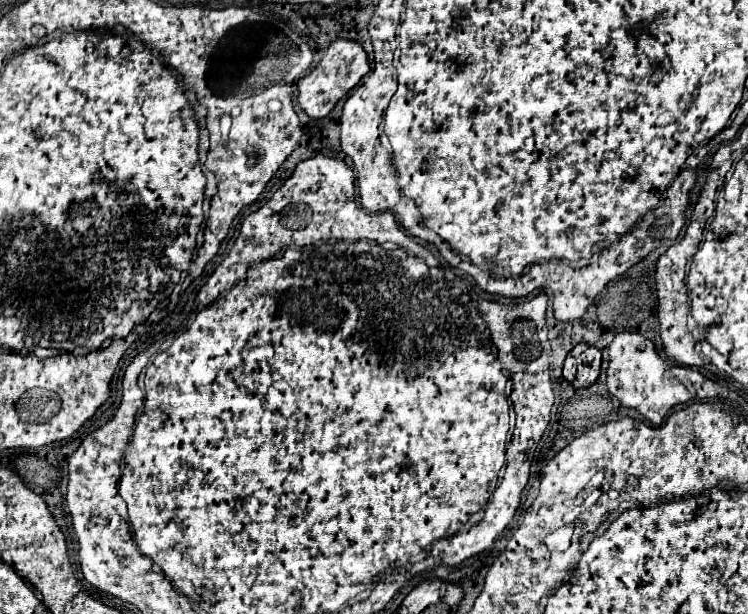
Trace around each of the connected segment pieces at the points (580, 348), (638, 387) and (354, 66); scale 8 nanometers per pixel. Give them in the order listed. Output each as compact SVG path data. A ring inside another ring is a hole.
M580 343L568 353L564 361L564 379L576 389L590 387L598 379L600 363L602 363L600 351L596 347Z
M622 331L614 337L614 341L608 347L610 365L608 365L608 391L618 397L626 407L638 409L650 423L660 425L666 417L666 413L678 405L688 401L702 401L702 399L724 399L728 395L728 389L722 387L718 381L712 381L704 377L700 371L682 367L682 365L670 365L664 361L656 349L654 343L642 337L640 333Z
M336 39L330 43L326 49L322 61L316 65L316 69L308 75L304 75L298 81L298 105L312 117L312 119L322 119L326 117L336 101L344 97L350 89L354 89L360 79L370 72L370 63L366 51L358 41L352 39Z

